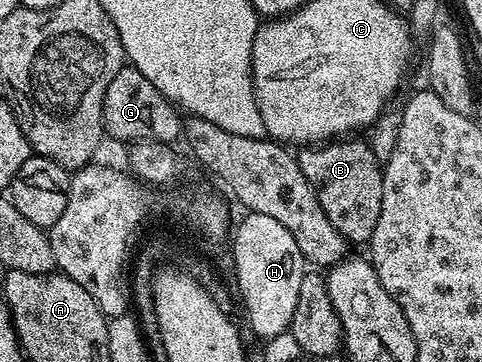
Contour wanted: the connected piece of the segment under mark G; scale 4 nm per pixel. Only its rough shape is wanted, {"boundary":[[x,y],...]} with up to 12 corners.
{"boundary":[[135,66],[110,80],[104,128],[121,144],[182,134],[177,107]]}

